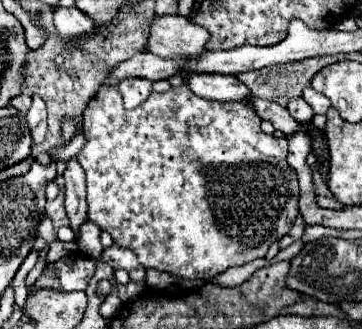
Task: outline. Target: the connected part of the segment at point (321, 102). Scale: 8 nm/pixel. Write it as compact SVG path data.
M308 87L304 93L302 93L302 99L306 99L308 101L308 105L314 109L314 113L326 113L328 111L328 107L330 107L330 101L322 95L322 93L318 93L318 91L314 91L312 87Z

